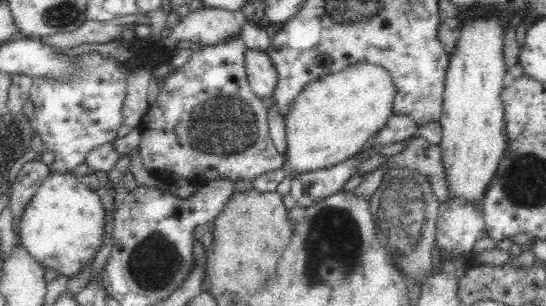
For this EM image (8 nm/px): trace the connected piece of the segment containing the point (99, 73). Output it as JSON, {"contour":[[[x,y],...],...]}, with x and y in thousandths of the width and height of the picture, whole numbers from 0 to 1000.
{"contour":[[[244,118],[236,141],[245,180],[231,206],[218,209],[183,170],[158,170],[134,186],[128,235],[106,252],[106,261],[84,245],[60,252],[55,324],[64,359],[62,405],[81,484],[103,507],[92,562],[132,562],[139,542],[154,533],[165,490],[212,451],[227,399],[223,353],[233,320],[238,235],[251,219],[275,219],[278,229],[310,190],[311,176],[293,160],[289,141],[273,121],[260,127]]]}

